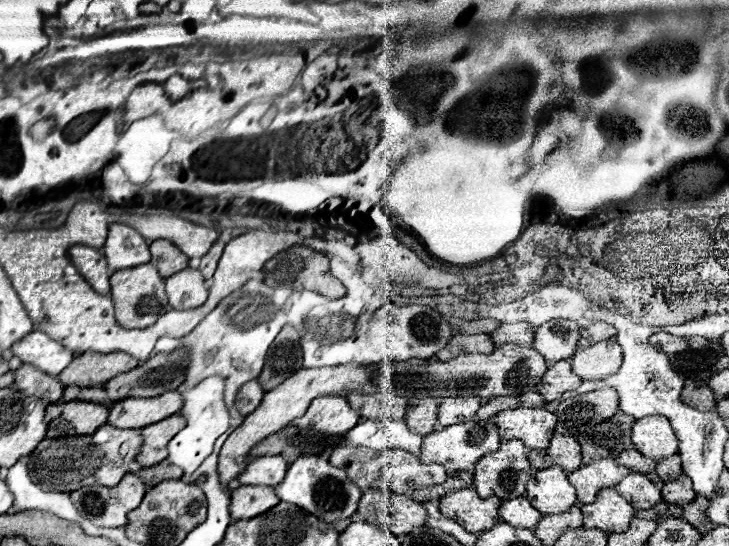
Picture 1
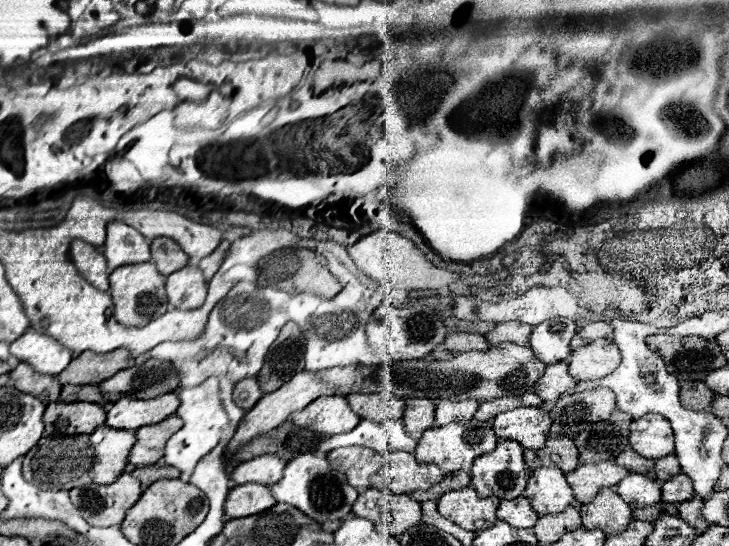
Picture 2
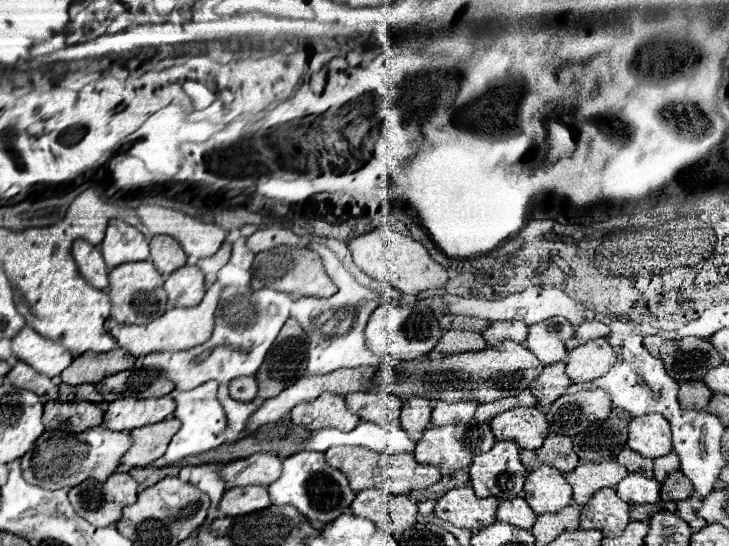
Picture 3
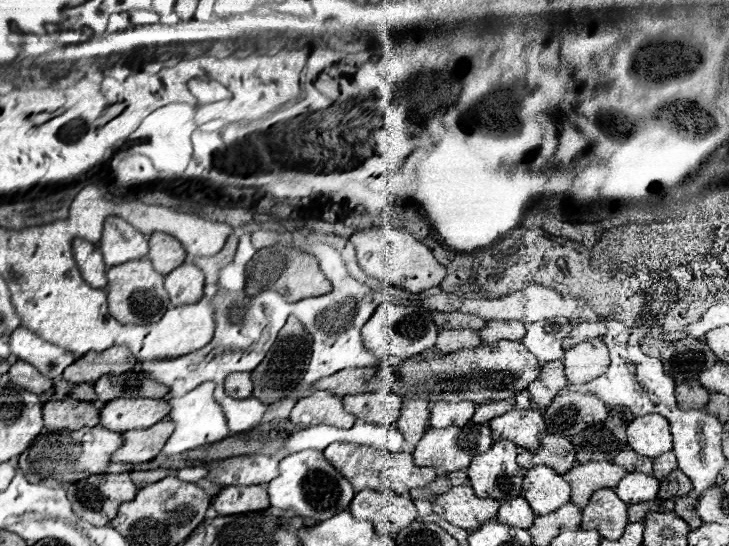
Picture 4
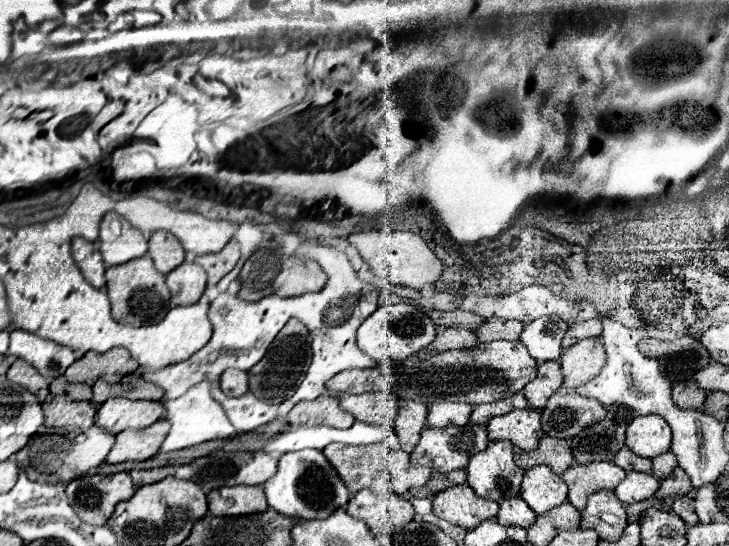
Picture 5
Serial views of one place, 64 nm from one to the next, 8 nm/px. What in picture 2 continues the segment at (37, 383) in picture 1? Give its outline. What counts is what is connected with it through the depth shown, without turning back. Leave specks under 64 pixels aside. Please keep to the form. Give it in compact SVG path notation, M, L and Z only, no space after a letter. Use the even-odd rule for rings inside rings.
M22 362L10 372L10 378L14 380L14 386L22 392L28 392L36 398L40 398L44 404L56 402L60 396L60 382L56 378L46 374L36 374L32 366L24 366Z

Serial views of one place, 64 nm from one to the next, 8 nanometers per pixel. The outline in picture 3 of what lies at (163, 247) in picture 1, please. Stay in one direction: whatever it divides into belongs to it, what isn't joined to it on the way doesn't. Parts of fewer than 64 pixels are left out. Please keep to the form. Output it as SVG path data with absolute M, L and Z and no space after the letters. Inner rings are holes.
M154 236L150 240L150 260L160 274L170 274L186 264L186 254L170 236Z

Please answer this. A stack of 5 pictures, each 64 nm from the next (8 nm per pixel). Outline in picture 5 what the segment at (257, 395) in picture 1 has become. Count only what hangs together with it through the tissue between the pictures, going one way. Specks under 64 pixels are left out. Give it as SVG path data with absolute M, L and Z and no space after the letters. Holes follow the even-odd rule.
M226 370L220 378L220 386L228 396L248 394L248 374L244 370Z

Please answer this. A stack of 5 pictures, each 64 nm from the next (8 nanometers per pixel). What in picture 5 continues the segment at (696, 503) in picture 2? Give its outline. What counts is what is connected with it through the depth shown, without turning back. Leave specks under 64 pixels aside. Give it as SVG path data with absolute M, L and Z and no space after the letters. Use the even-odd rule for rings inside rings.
M688 496L674 498L674 506L672 506L672 510L674 510L680 518L684 518L684 522L688 522L690 526L696 526L696 524L698 524L698 516L696 516L696 512L694 512L692 502L694 502L694 500L688 498Z

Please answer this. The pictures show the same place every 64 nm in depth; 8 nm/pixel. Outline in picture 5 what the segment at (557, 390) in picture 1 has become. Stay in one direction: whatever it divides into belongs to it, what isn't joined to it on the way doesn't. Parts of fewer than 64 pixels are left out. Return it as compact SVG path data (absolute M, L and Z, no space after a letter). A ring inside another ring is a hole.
M550 360L550 362L544 362L538 366L538 376L522 390L526 400L528 400L528 406L532 406L534 410L540 410L546 406L546 400L556 394L556 390L562 386L564 378L562 378L562 372L560 372L560 364Z

